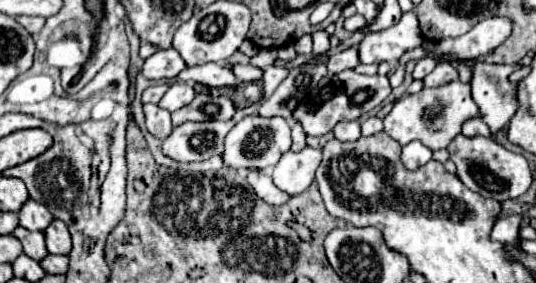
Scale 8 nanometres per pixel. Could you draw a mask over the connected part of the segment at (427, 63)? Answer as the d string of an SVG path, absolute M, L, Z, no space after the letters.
M424 58L417 62L414 68L414 79L423 79L434 69L437 62L430 58Z

